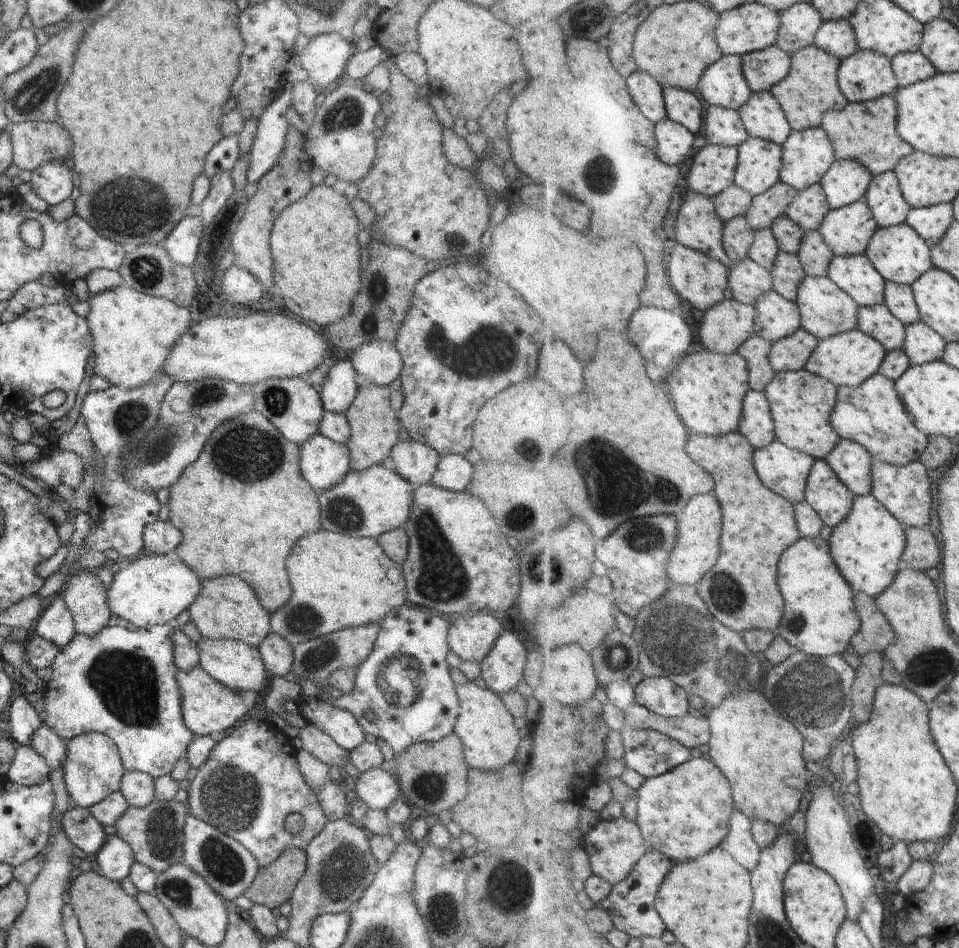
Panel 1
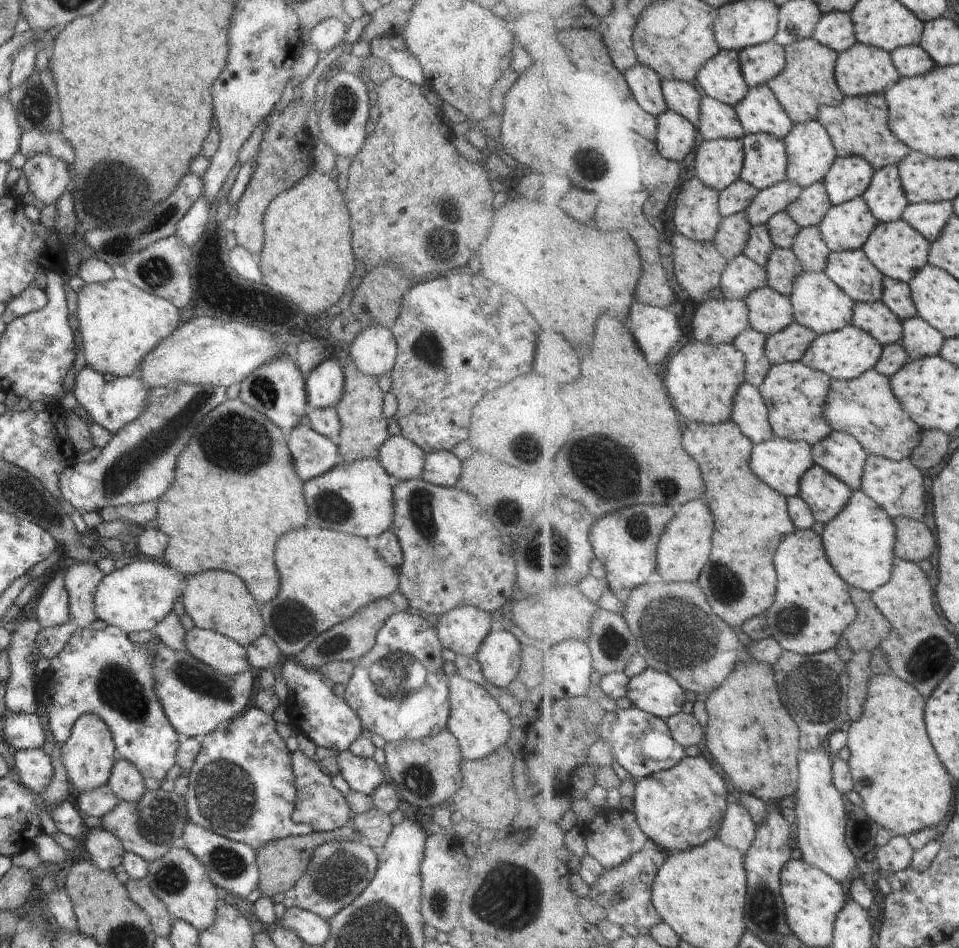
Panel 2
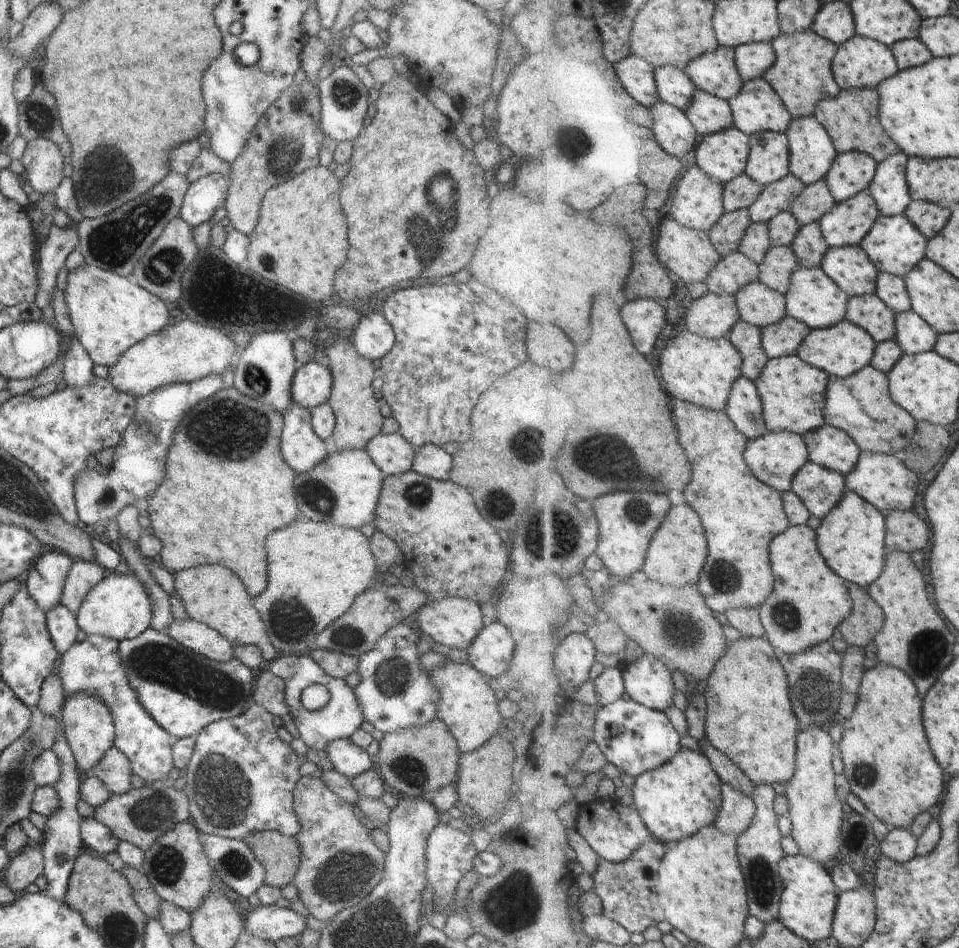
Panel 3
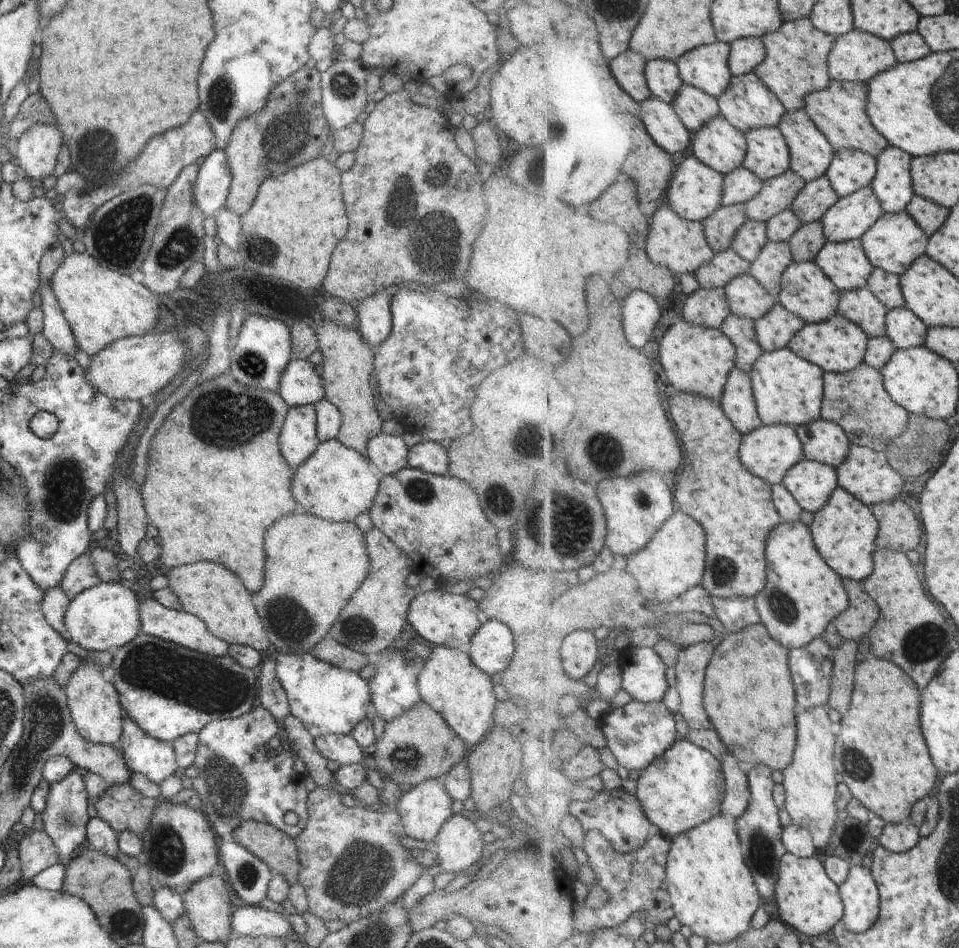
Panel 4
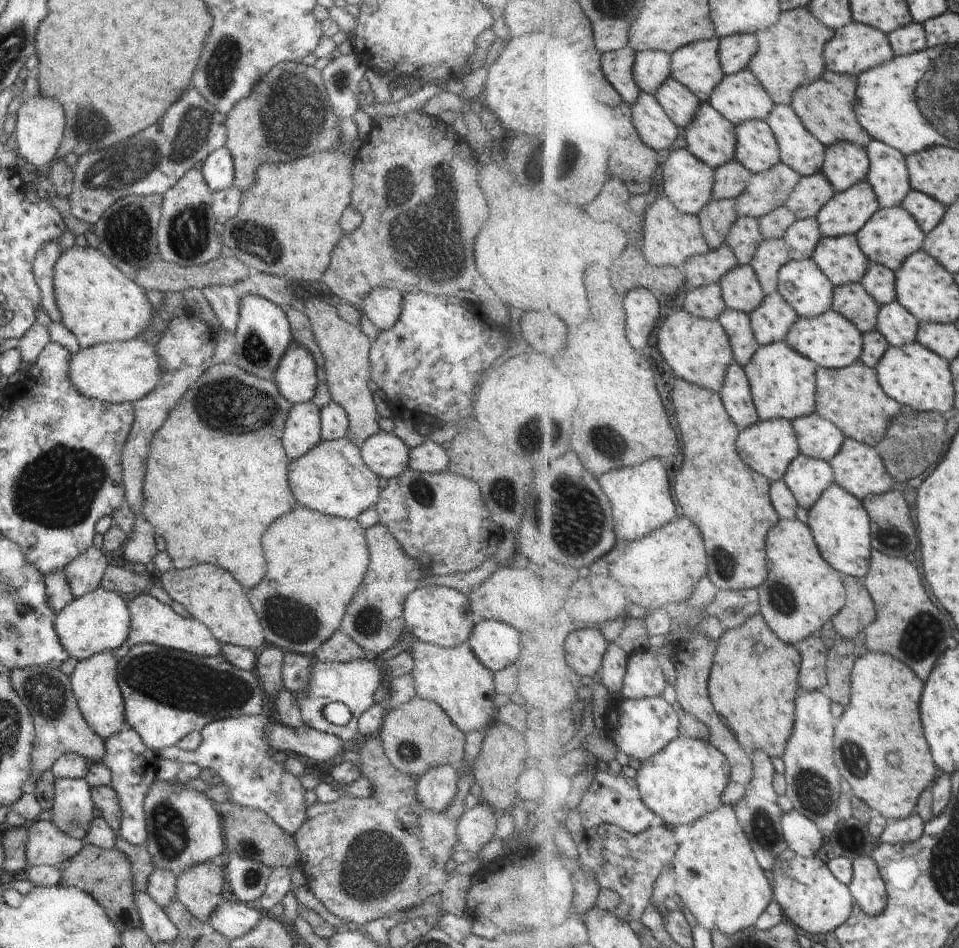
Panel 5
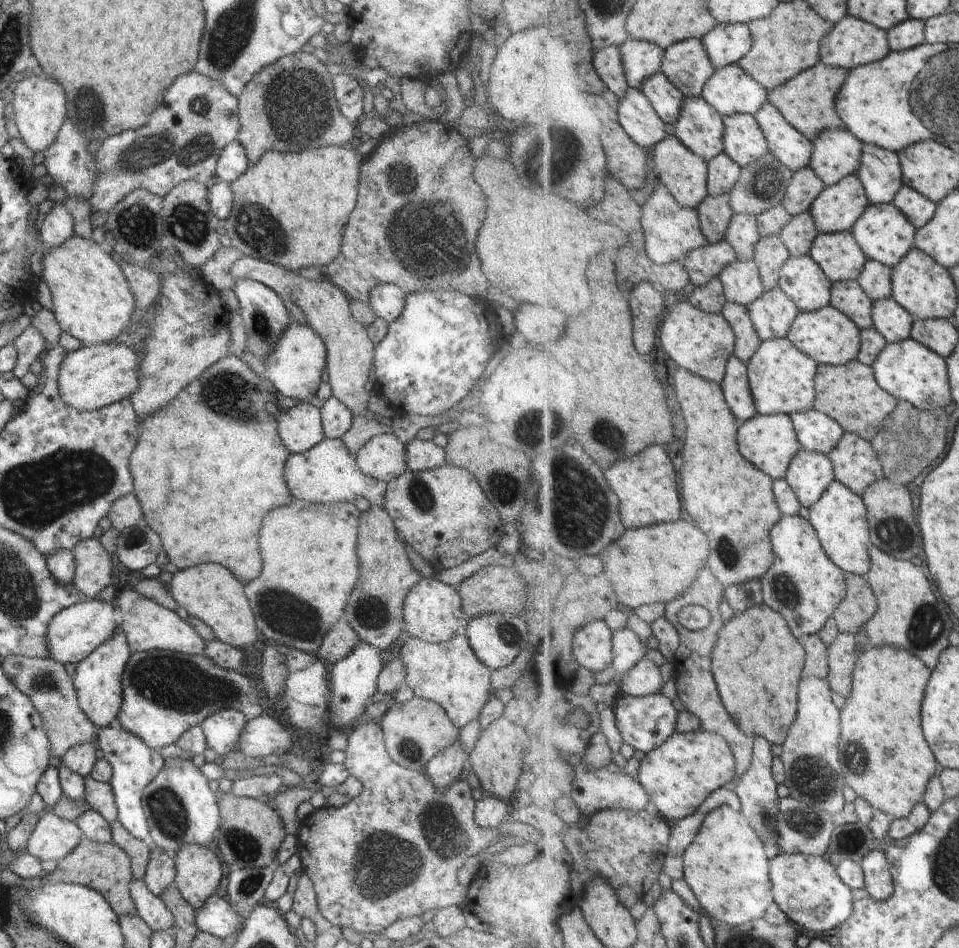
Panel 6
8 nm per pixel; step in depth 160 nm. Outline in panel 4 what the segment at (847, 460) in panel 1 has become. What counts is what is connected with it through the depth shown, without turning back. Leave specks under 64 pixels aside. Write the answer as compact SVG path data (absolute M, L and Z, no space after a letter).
M820 417L803 427L797 427L807 458L837 469L850 456L853 442L840 424Z

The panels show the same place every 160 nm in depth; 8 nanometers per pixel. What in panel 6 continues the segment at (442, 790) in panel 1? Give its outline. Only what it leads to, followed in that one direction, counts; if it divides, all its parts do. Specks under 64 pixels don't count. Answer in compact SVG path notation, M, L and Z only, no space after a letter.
M412 697L403 703L391 704L379 722L384 735L387 753L393 761L408 770L424 774L428 761L448 747L458 744L459 729L448 718L445 710L434 701Z

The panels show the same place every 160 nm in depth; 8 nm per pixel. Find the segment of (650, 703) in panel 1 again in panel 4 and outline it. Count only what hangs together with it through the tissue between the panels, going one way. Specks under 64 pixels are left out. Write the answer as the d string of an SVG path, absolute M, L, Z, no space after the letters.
M630 646L620 652L623 666L623 688L636 701L662 702L671 684L667 675L670 670L656 647Z

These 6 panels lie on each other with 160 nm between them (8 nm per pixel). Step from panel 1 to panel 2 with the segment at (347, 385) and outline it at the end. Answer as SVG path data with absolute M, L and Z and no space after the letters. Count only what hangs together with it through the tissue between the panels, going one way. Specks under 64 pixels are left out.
M339 360L324 361L308 374L306 398L313 409L336 407L344 396L344 368Z

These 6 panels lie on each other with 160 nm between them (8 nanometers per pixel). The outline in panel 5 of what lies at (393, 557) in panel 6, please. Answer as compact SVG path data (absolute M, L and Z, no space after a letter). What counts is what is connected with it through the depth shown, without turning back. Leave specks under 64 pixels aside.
M379 522L365 529L365 539L370 559L368 570L346 607L340 630L365 651L379 655L394 647L400 634L404 632L404 599L418 588L424 570L420 568L417 560L404 552L385 524Z

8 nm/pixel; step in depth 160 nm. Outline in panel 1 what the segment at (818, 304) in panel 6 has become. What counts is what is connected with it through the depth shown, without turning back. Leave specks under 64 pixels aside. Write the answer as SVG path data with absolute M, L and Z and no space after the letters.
M809 277L800 288L797 301L803 316L803 328L822 342L859 329L861 307L830 277Z

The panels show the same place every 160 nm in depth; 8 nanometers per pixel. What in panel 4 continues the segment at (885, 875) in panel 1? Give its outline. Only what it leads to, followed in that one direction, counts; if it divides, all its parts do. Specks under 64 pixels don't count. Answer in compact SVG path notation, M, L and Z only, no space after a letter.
M910 819L905 823L890 823L878 841L890 852L905 853L914 850L922 842L921 828Z

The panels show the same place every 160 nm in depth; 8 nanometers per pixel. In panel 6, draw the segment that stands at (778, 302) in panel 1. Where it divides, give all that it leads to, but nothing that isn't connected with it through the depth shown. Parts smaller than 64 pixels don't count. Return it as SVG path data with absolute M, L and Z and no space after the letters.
M755 260L738 261L719 276L730 302L751 305L766 292L759 264Z

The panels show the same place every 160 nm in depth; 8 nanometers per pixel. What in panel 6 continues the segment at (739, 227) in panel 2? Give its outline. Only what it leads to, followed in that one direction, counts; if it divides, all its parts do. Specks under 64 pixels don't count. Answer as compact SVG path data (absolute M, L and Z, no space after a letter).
M733 193L725 195L710 194L698 208L704 234L711 243L716 244L727 240L731 222L736 214L731 203L732 197Z

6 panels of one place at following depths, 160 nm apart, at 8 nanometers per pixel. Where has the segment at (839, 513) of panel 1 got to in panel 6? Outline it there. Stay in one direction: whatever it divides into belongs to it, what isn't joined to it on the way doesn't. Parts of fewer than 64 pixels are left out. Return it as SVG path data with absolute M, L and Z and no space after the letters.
M803 448L792 461L787 479L804 506L812 506L837 479L835 464L829 455Z

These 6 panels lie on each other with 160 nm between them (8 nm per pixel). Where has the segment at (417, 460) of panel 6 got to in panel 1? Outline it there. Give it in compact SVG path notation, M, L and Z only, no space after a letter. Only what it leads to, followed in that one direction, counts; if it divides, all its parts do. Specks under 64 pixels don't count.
M448 454L441 458L431 484L446 491L464 492L474 480L474 465L464 455Z

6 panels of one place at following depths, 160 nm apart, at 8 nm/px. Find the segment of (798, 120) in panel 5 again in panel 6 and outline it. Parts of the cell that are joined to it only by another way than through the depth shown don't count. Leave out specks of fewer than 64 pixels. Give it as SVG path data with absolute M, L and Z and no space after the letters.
M768 101L756 118L767 134L774 153L794 172L810 167L814 160L815 144L800 129L797 129L772 102Z

